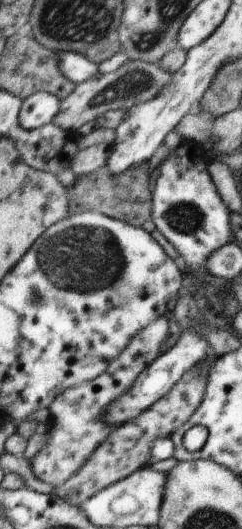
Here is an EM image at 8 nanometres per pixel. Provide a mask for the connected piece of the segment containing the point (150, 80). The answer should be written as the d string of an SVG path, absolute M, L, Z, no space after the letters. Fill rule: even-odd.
M128 60L109 73L96 73L94 77L75 84L73 90L62 100L61 113L54 118L49 128L52 125L60 126L70 135L79 132L82 125L94 121L108 110L129 110L132 106L154 99L169 82L171 75L158 64L140 60Z

